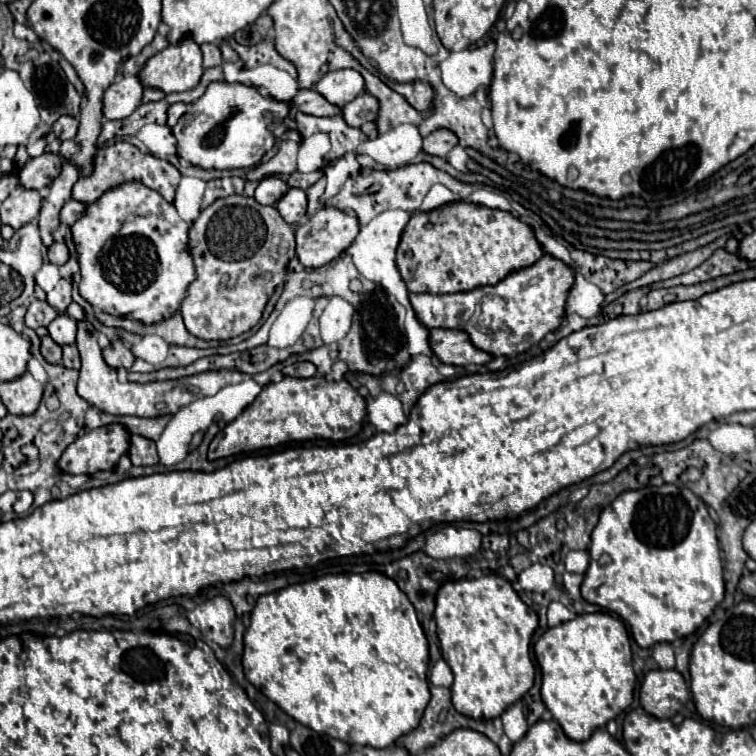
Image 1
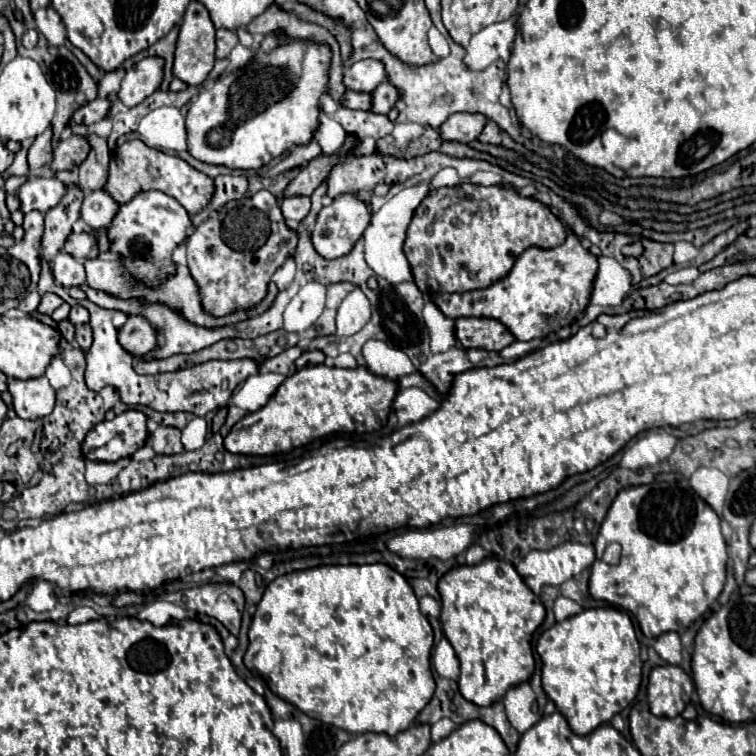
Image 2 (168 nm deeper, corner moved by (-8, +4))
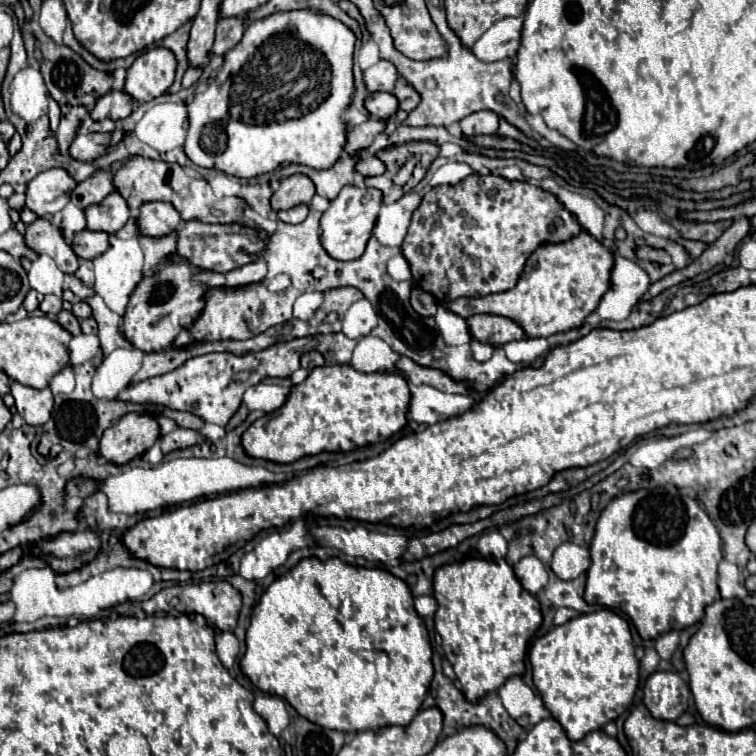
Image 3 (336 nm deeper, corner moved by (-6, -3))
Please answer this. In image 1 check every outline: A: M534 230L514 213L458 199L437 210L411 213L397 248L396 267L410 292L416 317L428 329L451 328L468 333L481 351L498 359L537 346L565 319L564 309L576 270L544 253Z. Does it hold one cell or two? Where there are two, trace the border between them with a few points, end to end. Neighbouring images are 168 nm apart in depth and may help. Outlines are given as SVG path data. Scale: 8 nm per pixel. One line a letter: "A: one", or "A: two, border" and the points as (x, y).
A: two, border (545, 253), (530, 265), (516, 269), (492, 284), (454, 293), (410, 293)

